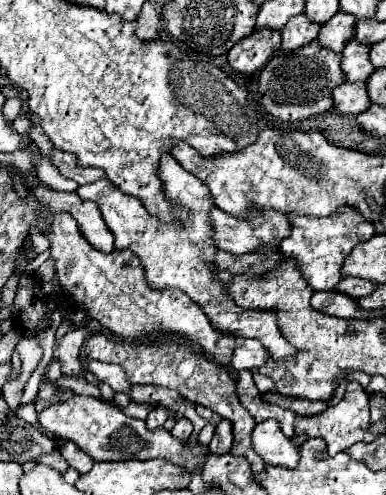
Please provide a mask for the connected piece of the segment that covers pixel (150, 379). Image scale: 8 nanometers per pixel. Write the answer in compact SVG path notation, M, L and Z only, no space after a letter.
M100 331L94 333L86 339L84 343L84 353L88 359L96 359L102 363L118 363L124 367L130 383L134 385L162 385L180 391L180 395L192 403L200 403L212 411L216 411L222 419L228 419L234 427L234 445L230 449L232 455L246 455L252 445L250 445L250 433L256 421L248 411L240 405L236 389L234 389L234 379L230 377L230 371L226 367L216 365L214 361L208 361L204 355L194 353L192 349L186 349L182 343L166 343L166 341L144 341L140 345L130 345L128 341L116 337L110 331Z

